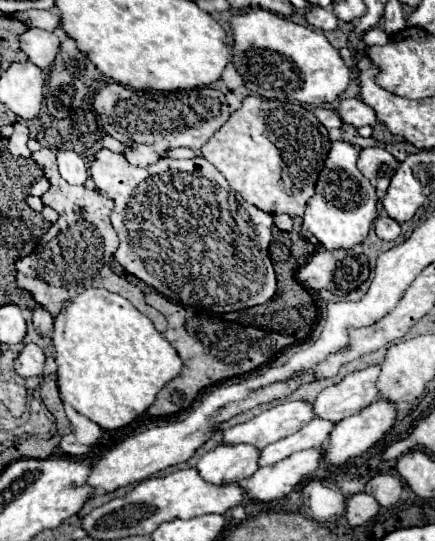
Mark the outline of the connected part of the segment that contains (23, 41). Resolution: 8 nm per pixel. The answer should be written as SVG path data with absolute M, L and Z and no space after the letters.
M28 28L20 36L20 48L28 54L28 60L40 68L48 68L54 62L58 44L60 40L54 32L46 32L40 28Z

